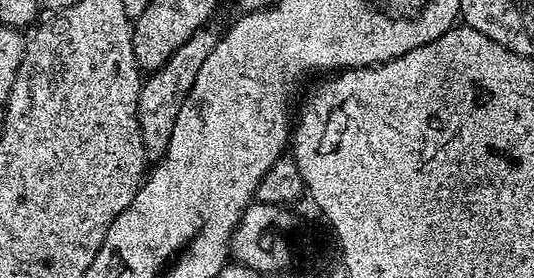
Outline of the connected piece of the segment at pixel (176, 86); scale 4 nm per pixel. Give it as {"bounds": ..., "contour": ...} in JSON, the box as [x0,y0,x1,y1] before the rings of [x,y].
{"bounds":[137,24,220,160],"contour":[[[211,24],[204,25],[161,68],[148,73],[143,78],[143,87],[139,93],[139,103],[137,104],[137,116],[139,117],[139,127],[143,143],[147,149],[148,159],[158,160],[162,158],[165,148],[169,148],[169,136],[173,136],[173,124],[177,120],[177,112],[181,112],[181,104],[185,104],[185,96],[189,88],[193,88],[193,80],[197,80],[197,72],[201,72],[201,64],[205,64],[205,56],[213,52],[213,48],[219,42],[220,31],[214,30]]]}

